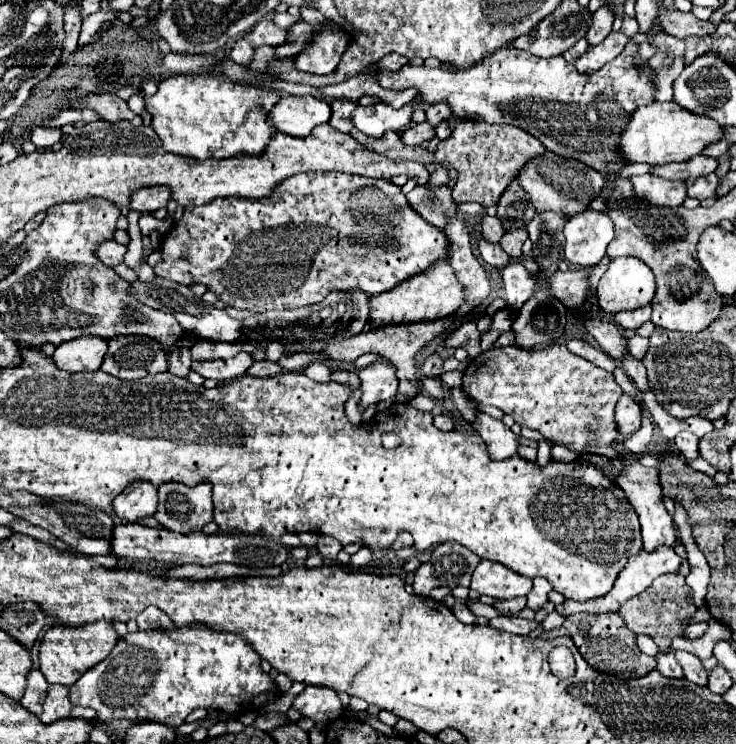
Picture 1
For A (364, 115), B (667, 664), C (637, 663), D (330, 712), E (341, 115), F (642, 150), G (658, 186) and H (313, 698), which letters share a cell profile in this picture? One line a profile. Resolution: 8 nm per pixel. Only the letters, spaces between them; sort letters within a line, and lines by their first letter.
A
B
C
D H
E
F
G

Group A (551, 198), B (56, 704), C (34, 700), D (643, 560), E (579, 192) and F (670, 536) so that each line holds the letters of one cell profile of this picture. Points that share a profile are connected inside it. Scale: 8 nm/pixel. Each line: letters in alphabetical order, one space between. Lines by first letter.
A E
B
C
D
F

